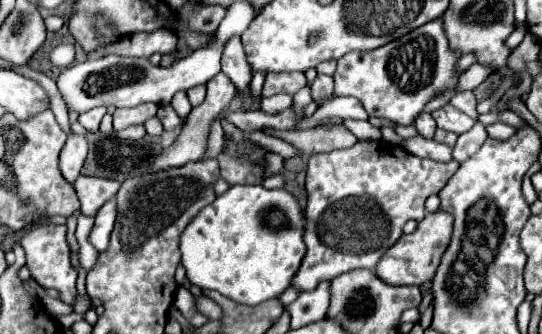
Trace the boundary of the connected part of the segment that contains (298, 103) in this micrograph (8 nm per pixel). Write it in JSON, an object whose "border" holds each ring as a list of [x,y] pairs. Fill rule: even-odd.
{"border":[[[309,85],[303,87],[293,97],[294,111],[298,116],[304,117],[304,108],[313,101]]]}

